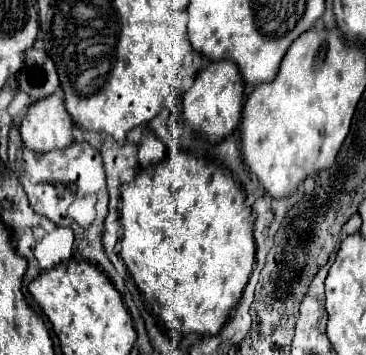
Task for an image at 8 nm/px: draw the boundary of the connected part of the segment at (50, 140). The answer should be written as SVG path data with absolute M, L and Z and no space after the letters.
M56 93L54 97L46 97L28 107L20 125L20 135L32 151L48 153L66 149L74 143L72 127L72 117L64 107L62 97Z

